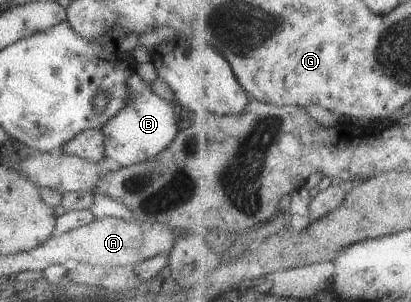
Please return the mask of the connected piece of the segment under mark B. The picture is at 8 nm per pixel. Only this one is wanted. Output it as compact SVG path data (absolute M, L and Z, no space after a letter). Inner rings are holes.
M132 74L124 81L128 100L101 127L104 135L104 155L117 161L120 166L142 162L154 156L175 137L185 117L178 108L151 91L137 75Z

